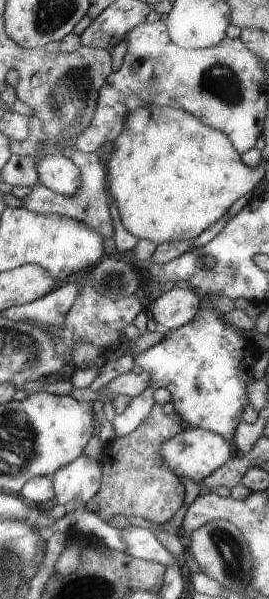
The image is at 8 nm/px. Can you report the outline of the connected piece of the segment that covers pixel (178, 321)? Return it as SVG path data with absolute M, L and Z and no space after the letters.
M175 286L163 292L150 305L148 315L159 325L165 325L171 330L185 325L202 313L202 303L199 295L191 289Z

